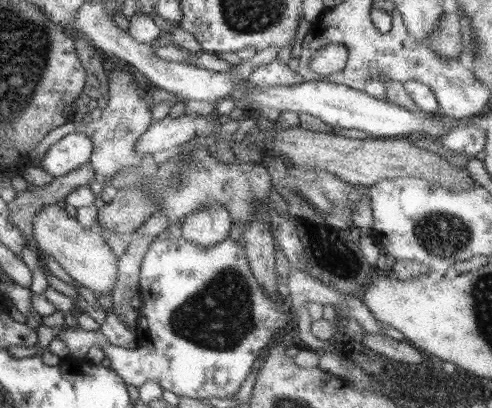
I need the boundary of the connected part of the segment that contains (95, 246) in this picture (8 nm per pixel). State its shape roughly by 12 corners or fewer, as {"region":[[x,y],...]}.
{"region":[[47,204],[32,217],[43,258],[93,293],[116,286],[100,232]]}

